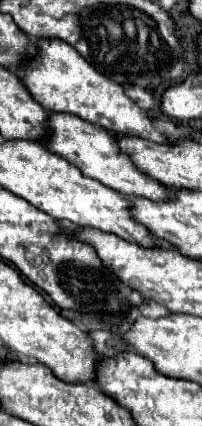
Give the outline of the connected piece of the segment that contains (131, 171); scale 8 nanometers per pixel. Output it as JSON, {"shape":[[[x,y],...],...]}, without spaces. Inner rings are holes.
{"shape":[[[48,113],[48,119],[44,121],[46,127],[46,135],[40,139],[40,143],[44,143],[44,147],[48,147],[52,153],[64,157],[68,163],[76,165],[84,177],[102,181],[104,185],[108,185],[110,189],[122,193],[122,195],[140,195],[140,197],[148,197],[154,201],[162,201],[168,199],[168,191],[160,181],[150,179],[148,175],[140,173],[134,163],[128,159],[128,155],[124,155],[114,137],[104,129],[104,127],[96,127],[80,117],[72,117],[68,113]]]}

